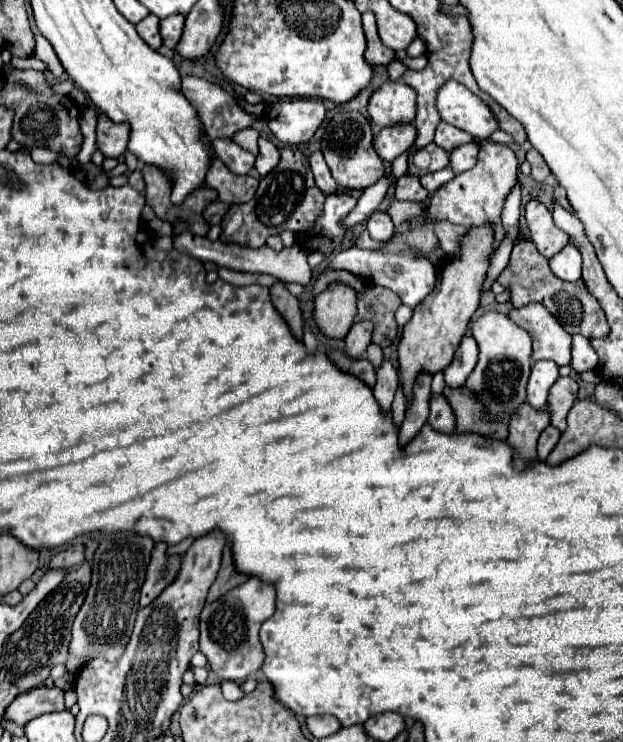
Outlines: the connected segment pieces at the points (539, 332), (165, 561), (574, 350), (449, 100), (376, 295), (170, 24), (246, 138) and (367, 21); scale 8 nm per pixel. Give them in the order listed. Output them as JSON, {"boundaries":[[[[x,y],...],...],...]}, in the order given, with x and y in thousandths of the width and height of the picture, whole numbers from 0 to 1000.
{"boundaries":[[[[849,408],[833,416],[820,416],[817,430],[839,441],[856,457],[856,484],[884,484],[897,495],[913,492],[917,451],[868,408]]],[[[249,735],[246,745],[242,745],[236,778],[226,791],[226,810],[223,810],[226,818],[239,815],[284,775],[291,751],[268,751],[265,740],[268,740],[268,735]]],[[[920,451],[920,468],[917,468],[917,495],[933,503],[933,500],[949,500],[958,495],[958,476],[949,468],[945,457],[933,451]]],[[[717,109],[708,115],[698,136],[714,166],[750,177],[759,185],[782,187],[798,174],[798,163],[791,163],[791,152],[782,142],[734,109]]],[[[586,384],[586,392],[573,398],[573,433],[599,433],[599,462],[624,468],[637,454],[640,441],[634,433],[634,419],[640,416],[644,403],[631,392],[605,384]]],[[[278,20],[278,23],[268,23],[258,28],[258,50],[262,50],[262,58],[274,66],[284,63],[291,47],[294,47],[294,36],[297,36],[297,20]]],[[[400,171],[400,174],[390,174],[384,179],[377,179],[374,185],[380,185],[380,195],[390,198],[393,204],[403,204],[406,209],[413,209],[413,187],[416,187],[416,177]]],[[[586,15],[583,18],[583,39],[586,39],[586,50],[589,50],[589,69],[586,69],[586,82],[592,88],[621,88],[634,80],[634,69],[621,66],[608,47],[605,47],[605,34],[602,34],[602,23],[599,18]]]]}

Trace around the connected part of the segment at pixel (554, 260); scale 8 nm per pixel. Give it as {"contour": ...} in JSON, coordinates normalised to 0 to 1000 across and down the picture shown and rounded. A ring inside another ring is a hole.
{"contour":[[[910,330],[900,341],[881,349],[881,360],[888,371],[904,379],[929,379],[933,376],[933,341],[920,330]]]}

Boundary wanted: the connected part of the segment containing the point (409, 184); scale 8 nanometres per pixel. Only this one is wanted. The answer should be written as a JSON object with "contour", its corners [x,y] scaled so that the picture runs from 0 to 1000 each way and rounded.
{"contour":[[[650,233],[634,244],[634,265],[640,271],[682,271],[685,257],[673,247],[673,239]]]}

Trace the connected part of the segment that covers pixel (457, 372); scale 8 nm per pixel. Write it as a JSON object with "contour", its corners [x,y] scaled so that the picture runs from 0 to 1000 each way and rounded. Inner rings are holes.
{"contour":[[[750,449],[737,470],[730,473],[724,492],[711,497],[717,519],[743,519],[756,500],[762,497],[762,492],[766,492],[766,460],[756,449]]]}

